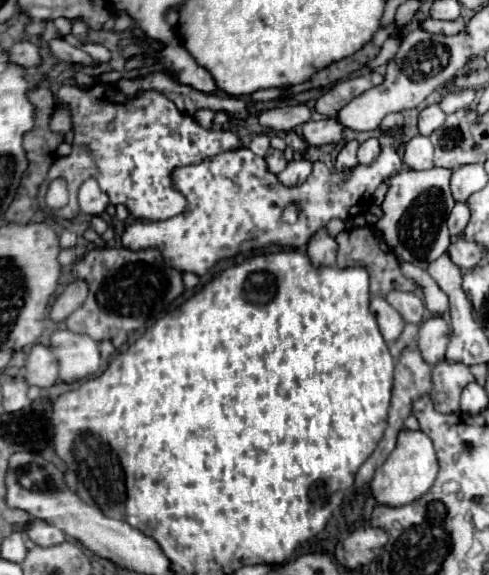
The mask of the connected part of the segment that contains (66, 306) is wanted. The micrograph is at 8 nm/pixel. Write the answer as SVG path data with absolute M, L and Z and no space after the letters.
M73 280L53 302L51 306L51 320L61 322L65 320L73 310L77 310L87 298L87 284L83 280Z

